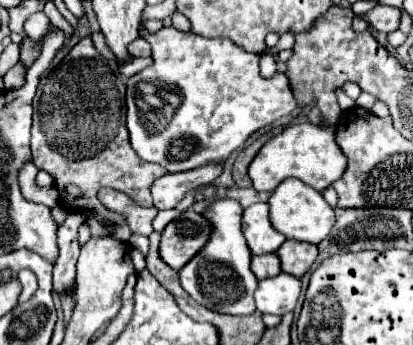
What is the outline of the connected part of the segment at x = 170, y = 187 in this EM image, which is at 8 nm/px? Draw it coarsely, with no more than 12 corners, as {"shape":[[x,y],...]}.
{"shape":[[223,164],[165,174],[151,186],[157,210],[175,208],[191,190],[211,184]]}

